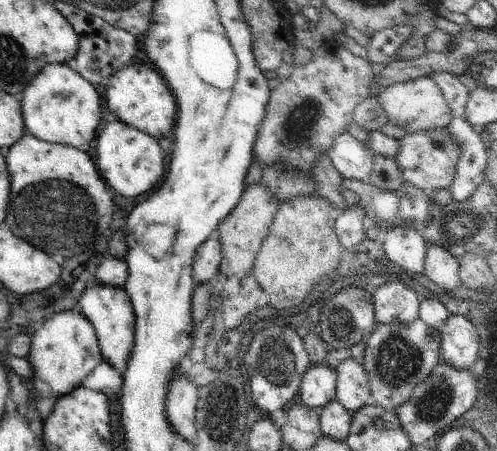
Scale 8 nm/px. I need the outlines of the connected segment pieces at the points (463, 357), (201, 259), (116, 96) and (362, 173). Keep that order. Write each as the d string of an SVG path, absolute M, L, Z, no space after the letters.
M451 314L441 330L440 359L452 368L470 369L480 348L476 326L463 315Z
M217 230L202 243L195 254L192 276L195 284L207 284L209 280L219 273L222 260L220 232Z
M140 62L130 63L126 68L114 71L106 80L106 85L106 106L120 122L157 139L171 137L177 119L177 106L172 91L157 70Z
M341 133L336 136L334 144L329 148L328 154L336 170L348 180L366 181L373 169L374 156L350 133Z

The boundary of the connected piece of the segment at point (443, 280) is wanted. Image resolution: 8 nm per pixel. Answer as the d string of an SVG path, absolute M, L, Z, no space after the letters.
M430 244L426 248L423 274L428 276L434 284L442 287L446 294L452 294L453 290L461 286L459 259L454 258L440 244Z

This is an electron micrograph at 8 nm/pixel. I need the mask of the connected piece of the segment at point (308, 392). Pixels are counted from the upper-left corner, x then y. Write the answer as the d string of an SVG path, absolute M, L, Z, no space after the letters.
M326 360L309 366L299 388L301 404L306 404L308 408L323 409L334 400L336 388L337 370L334 370Z

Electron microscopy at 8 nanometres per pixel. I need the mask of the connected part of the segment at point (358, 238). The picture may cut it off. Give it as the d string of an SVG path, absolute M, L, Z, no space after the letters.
M360 199L356 200L354 208L340 211L335 220L334 230L338 240L344 249L353 250L361 248L363 241L366 239L366 231L363 228L363 222L366 218L366 210L359 206Z

